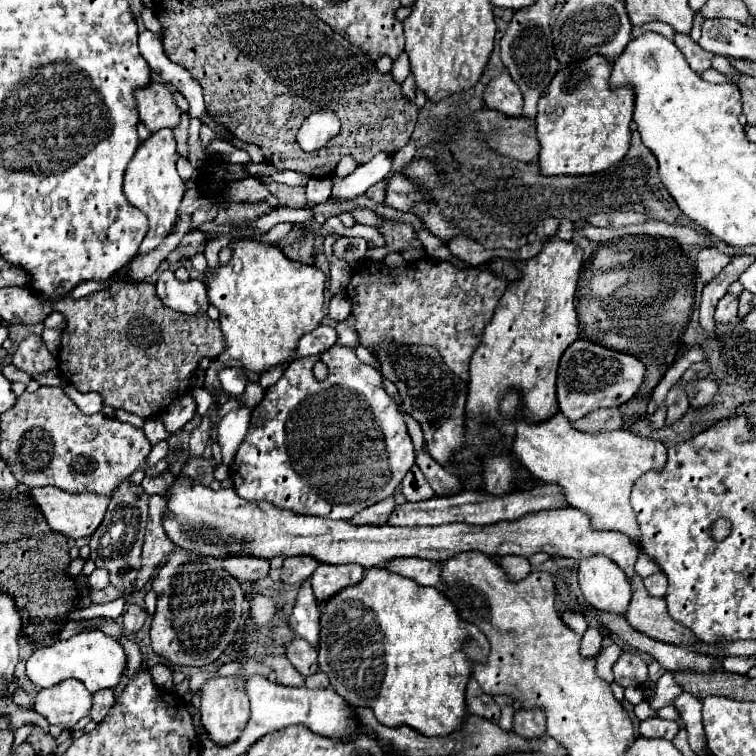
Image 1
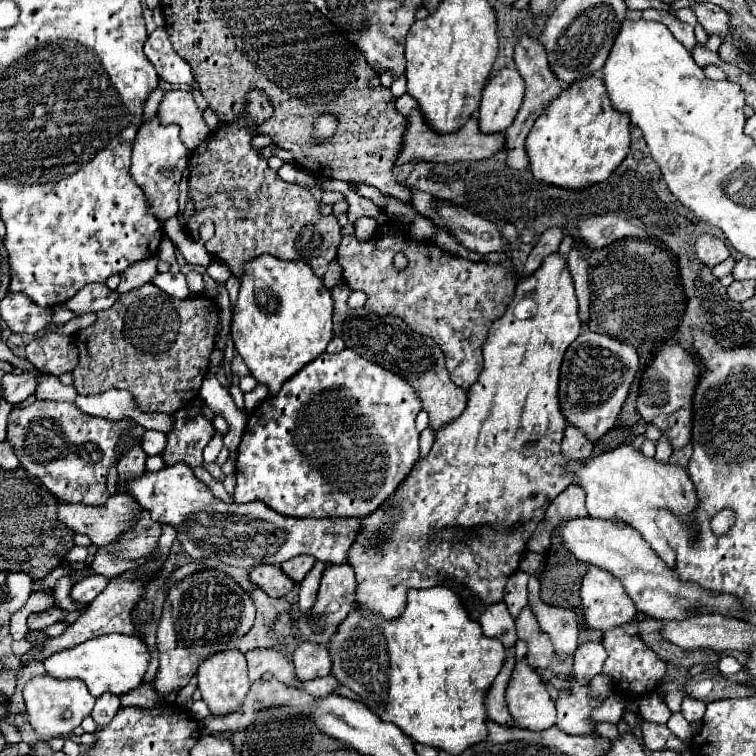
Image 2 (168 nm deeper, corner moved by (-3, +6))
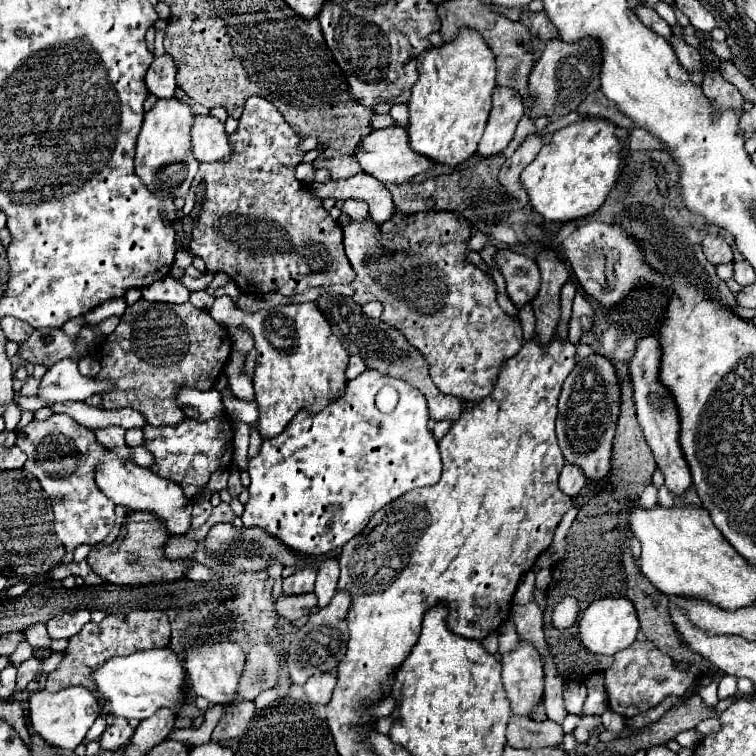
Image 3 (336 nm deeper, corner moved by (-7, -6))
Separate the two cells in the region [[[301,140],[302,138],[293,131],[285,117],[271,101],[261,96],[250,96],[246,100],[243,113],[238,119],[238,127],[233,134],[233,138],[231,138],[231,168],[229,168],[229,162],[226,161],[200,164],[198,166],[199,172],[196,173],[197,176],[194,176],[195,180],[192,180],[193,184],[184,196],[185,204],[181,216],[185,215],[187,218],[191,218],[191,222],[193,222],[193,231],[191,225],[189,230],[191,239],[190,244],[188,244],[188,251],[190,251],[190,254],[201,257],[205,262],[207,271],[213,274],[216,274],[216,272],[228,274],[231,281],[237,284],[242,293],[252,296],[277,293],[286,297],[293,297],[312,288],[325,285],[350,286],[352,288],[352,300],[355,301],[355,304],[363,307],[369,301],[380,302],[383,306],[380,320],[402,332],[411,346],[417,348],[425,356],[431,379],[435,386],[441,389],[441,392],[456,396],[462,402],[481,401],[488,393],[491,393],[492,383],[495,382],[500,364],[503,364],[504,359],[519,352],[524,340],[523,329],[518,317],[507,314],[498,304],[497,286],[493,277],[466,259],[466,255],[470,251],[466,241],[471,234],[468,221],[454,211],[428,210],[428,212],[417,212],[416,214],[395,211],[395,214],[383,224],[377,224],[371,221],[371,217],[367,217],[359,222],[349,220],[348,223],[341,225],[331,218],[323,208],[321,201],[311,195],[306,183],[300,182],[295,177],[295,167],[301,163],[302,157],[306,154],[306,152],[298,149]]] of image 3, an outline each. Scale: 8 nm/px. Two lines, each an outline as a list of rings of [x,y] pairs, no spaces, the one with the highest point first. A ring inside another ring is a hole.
[[[250,96],[246,100],[244,110],[240,118],[238,119],[238,127],[231,138],[231,168],[229,168],[229,162],[213,162],[213,164],[200,164],[198,166],[199,172],[197,176],[194,176],[195,180],[189,187],[189,190],[184,196],[185,204],[183,206],[181,216],[187,216],[191,218],[193,222],[193,231],[190,225],[190,244],[188,244],[188,251],[190,254],[197,257],[201,257],[207,271],[216,274],[216,272],[224,272],[230,276],[231,281],[237,284],[242,293],[254,295],[267,295],[277,293],[286,297],[293,297],[296,294],[302,294],[315,287],[322,287],[325,285],[349,285],[353,279],[355,279],[355,271],[352,271],[351,263],[345,255],[343,244],[342,225],[336,220],[333,220],[327,213],[320,200],[317,200],[315,196],[312,196],[306,187],[306,183],[300,182],[294,174],[295,167],[301,163],[302,157],[306,152],[298,149],[298,145],[302,140],[298,134],[293,131],[293,128],[288,124],[285,117],[277,110],[271,101],[261,96]]]
[[[395,211],[395,214],[383,224],[377,224],[371,221],[371,217],[356,222],[349,220],[348,223],[342,225],[344,251],[349,263],[351,263],[352,271],[355,271],[355,279],[348,286],[352,288],[352,300],[355,304],[363,307],[369,301],[380,302],[383,311],[380,320],[396,328],[407,337],[411,346],[417,348],[427,359],[431,379],[435,386],[441,389],[441,392],[451,396],[460,398],[462,402],[478,402],[481,401],[488,393],[491,393],[492,383],[495,382],[496,375],[503,364],[504,359],[514,356],[524,342],[523,329],[518,317],[507,314],[498,304],[497,286],[495,280],[487,272],[483,272],[481,268],[477,268],[475,264],[468,262],[466,255],[470,249],[466,245],[466,241],[470,238],[470,225],[462,215],[454,211],[433,211],[403,213]]]

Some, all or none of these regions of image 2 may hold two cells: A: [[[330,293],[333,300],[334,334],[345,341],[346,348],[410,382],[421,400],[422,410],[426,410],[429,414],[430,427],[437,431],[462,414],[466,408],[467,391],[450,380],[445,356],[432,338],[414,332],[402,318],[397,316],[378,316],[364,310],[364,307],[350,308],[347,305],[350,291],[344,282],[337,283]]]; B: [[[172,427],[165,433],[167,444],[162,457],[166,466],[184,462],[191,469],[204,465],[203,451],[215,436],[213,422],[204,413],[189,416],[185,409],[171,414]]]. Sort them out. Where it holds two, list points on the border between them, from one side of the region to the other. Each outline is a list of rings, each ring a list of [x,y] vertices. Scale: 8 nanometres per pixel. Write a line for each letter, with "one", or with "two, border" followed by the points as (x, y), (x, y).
A: one
B: one

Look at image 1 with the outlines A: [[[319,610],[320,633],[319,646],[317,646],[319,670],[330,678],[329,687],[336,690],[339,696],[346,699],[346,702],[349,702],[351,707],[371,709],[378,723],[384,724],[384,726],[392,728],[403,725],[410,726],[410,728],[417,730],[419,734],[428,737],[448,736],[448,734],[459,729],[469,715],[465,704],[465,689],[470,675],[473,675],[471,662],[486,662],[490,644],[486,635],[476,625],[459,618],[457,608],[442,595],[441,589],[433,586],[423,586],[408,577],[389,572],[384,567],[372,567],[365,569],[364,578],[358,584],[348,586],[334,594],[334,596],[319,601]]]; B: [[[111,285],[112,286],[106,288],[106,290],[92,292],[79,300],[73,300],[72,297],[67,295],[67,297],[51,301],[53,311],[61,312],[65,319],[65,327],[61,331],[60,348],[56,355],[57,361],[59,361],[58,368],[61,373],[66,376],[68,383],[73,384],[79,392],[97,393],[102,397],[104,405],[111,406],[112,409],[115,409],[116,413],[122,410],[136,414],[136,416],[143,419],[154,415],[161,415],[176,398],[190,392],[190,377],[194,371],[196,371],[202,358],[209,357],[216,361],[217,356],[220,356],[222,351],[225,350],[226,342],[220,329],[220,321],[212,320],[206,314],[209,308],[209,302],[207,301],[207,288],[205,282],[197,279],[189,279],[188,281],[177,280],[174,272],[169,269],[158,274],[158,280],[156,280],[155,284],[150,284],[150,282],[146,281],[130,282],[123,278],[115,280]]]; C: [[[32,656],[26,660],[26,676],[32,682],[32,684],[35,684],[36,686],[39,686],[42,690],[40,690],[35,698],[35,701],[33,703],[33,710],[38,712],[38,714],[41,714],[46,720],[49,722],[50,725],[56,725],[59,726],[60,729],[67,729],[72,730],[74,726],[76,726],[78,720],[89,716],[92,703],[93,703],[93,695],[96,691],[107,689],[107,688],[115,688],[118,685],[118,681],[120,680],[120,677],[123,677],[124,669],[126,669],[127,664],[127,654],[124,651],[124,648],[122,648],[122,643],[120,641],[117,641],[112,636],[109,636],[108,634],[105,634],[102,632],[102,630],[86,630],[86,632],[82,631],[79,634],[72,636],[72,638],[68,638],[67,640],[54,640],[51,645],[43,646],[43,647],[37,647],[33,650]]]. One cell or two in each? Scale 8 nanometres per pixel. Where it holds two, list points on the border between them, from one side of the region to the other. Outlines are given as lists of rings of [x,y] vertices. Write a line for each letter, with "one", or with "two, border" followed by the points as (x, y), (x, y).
A: one
B: two, border (155, 284), (156, 296), (168, 308), (188, 314), (205, 313)
C: two, border (42, 689), (58, 681), (73, 677), (80, 680), (92, 695)

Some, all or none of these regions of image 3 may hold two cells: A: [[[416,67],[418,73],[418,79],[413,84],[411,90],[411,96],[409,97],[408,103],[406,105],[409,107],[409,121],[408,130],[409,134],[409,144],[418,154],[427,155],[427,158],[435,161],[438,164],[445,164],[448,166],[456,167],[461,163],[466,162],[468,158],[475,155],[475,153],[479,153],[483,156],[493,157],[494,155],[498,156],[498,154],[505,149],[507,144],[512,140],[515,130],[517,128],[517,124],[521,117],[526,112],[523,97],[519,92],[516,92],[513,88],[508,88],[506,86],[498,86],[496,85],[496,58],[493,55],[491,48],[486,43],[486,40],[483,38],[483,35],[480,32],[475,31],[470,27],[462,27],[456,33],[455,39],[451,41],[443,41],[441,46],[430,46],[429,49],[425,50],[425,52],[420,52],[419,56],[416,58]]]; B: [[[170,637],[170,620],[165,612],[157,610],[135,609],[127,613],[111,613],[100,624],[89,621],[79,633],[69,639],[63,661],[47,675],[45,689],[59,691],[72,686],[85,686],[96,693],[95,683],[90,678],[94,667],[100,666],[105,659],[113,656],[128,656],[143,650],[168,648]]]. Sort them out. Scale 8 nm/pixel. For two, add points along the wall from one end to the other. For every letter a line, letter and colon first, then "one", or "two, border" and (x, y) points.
A: two, border (496, 85), (492, 89), (491, 107), (476, 148), (477, 151)
B: one

